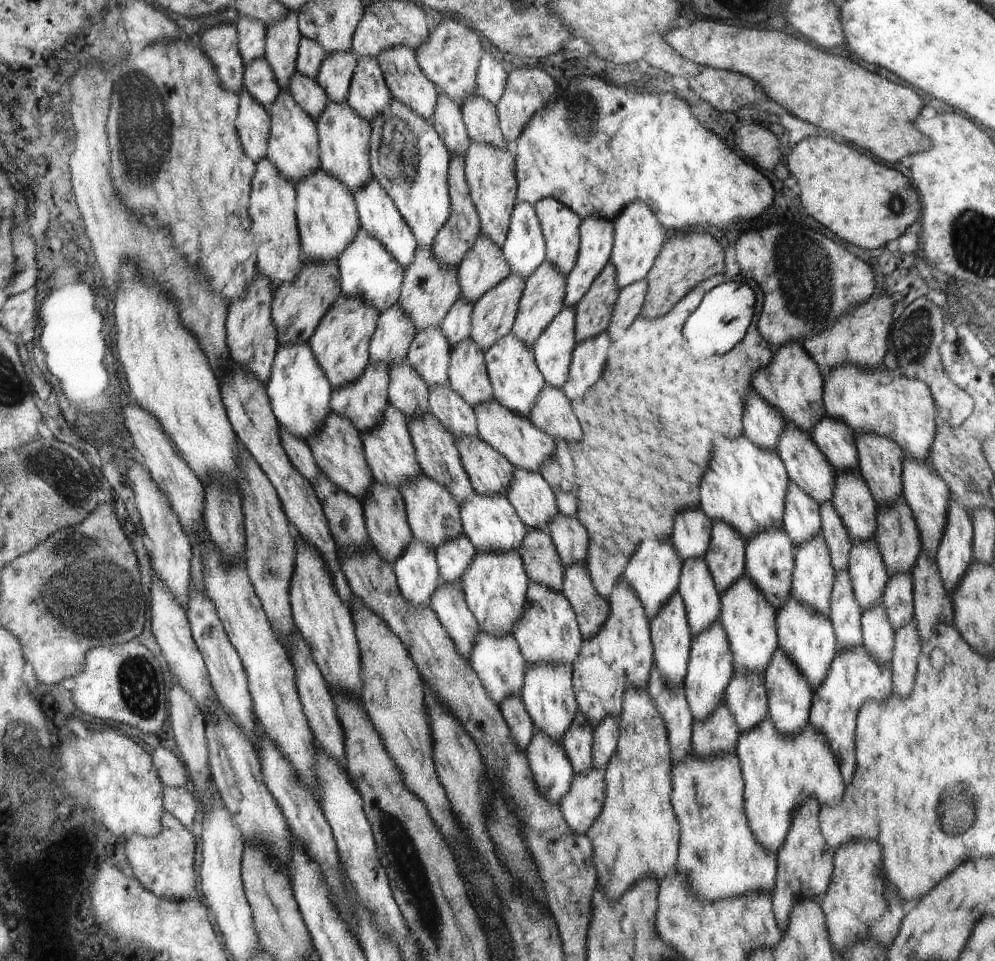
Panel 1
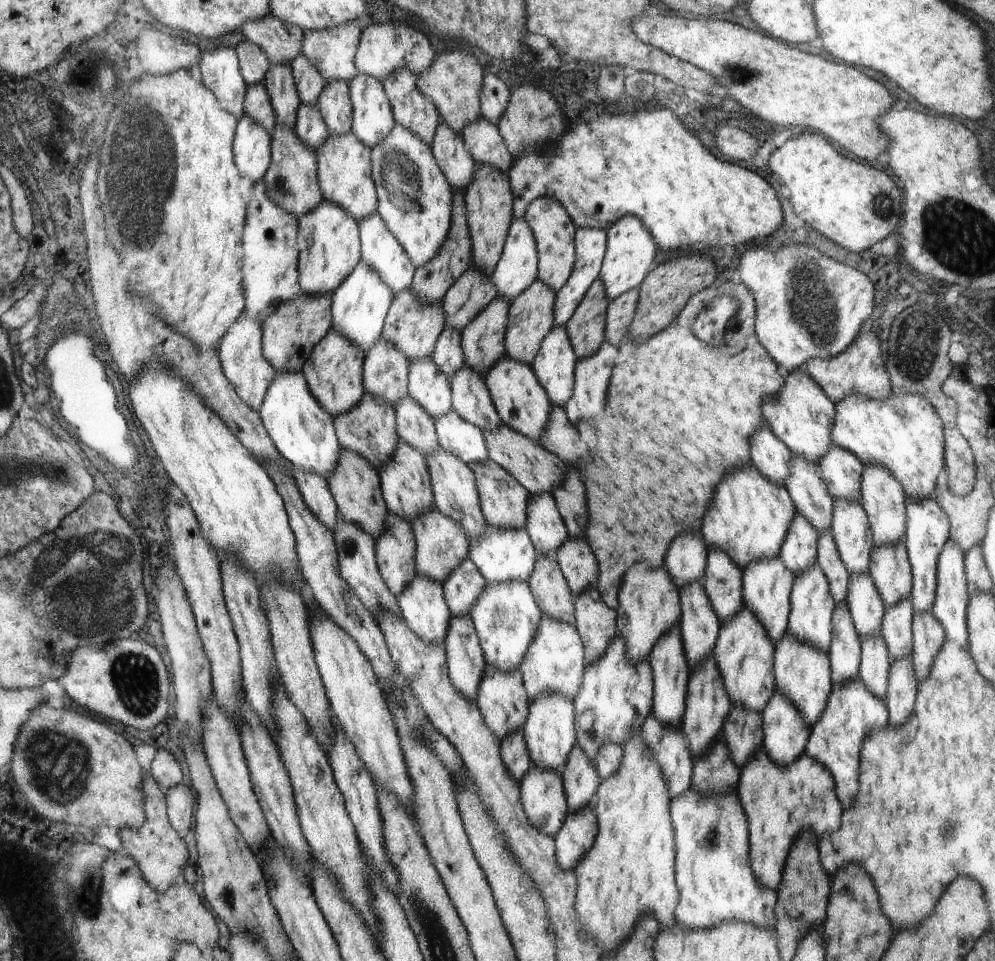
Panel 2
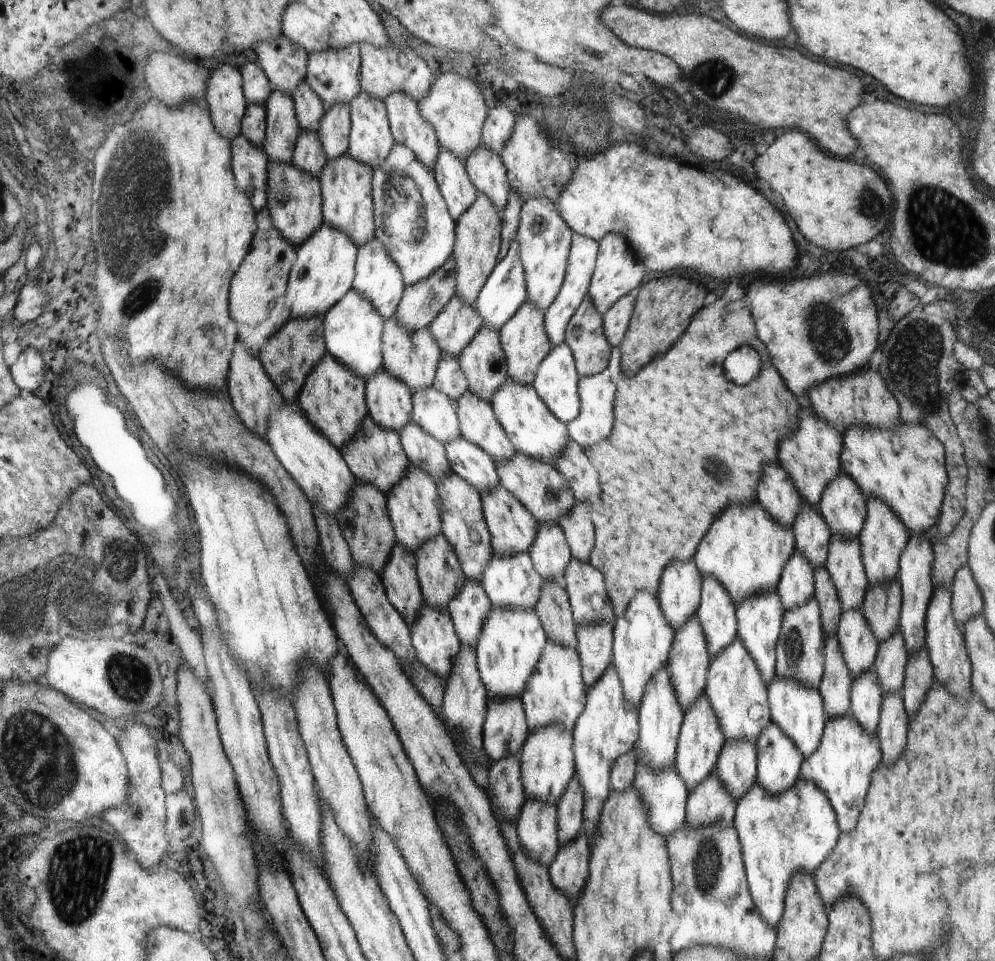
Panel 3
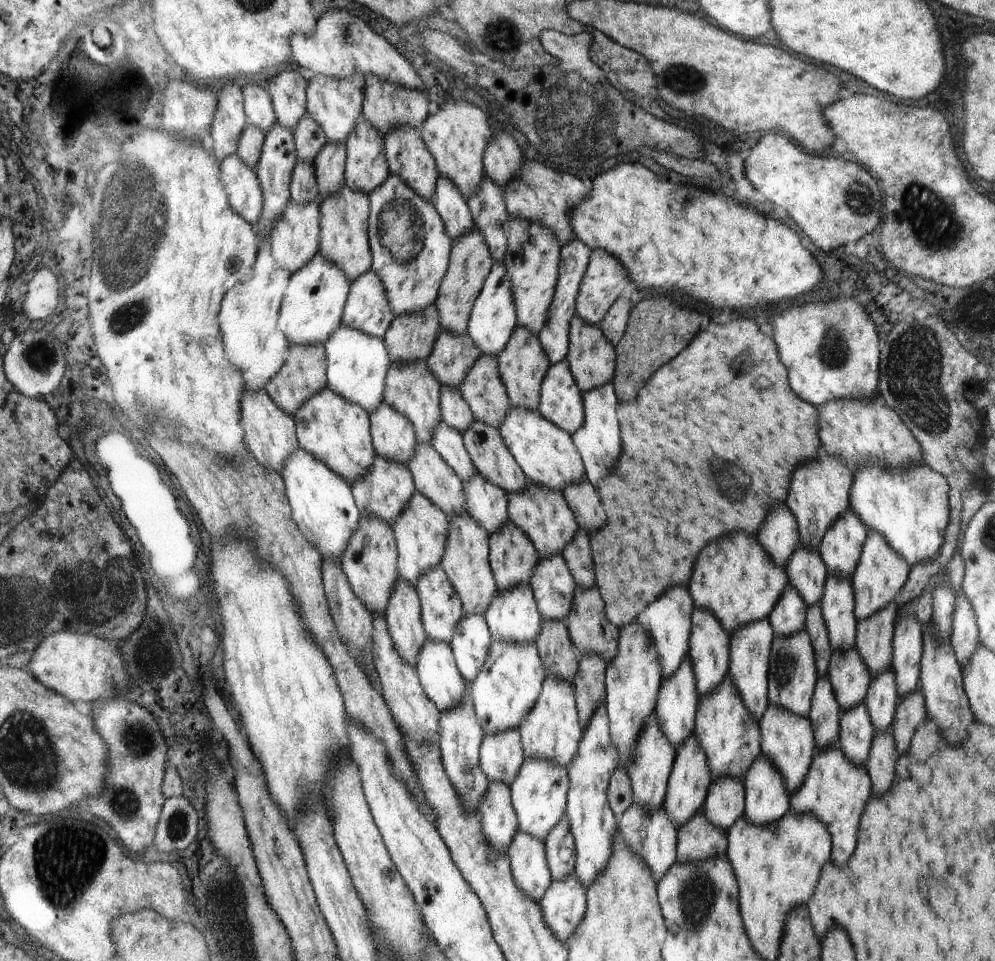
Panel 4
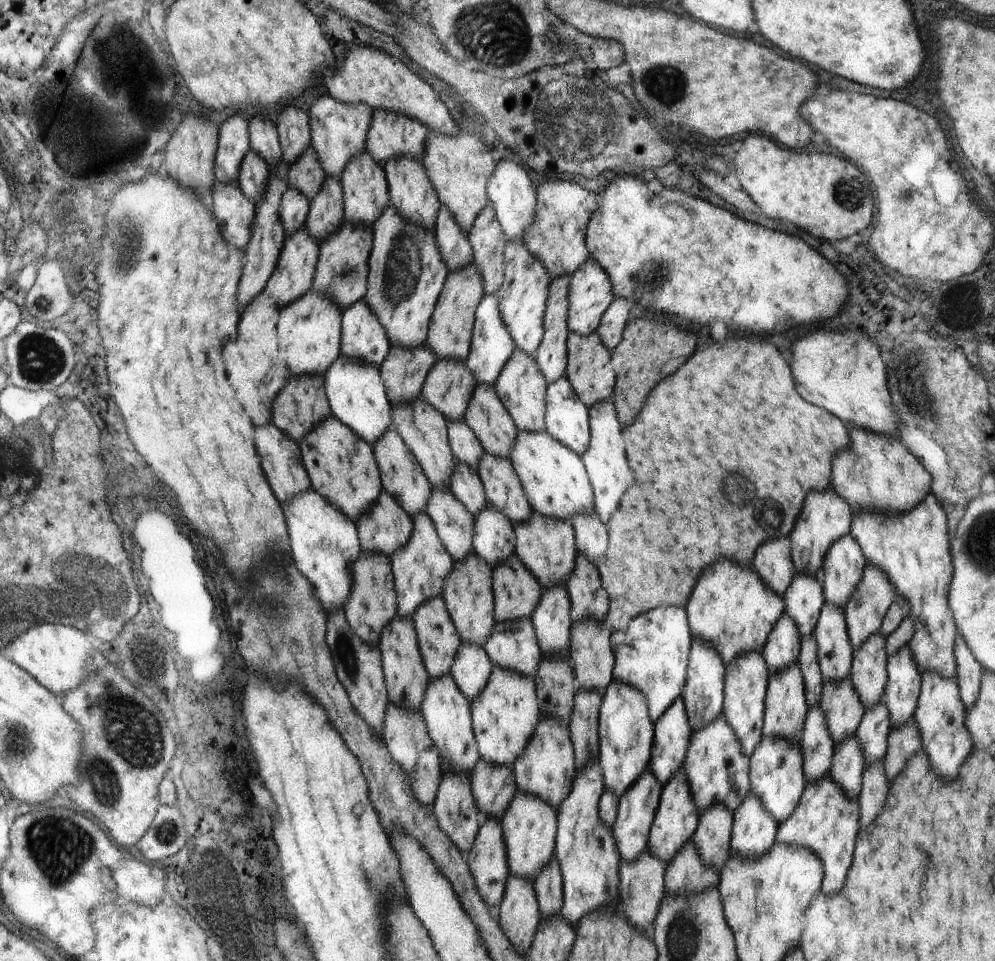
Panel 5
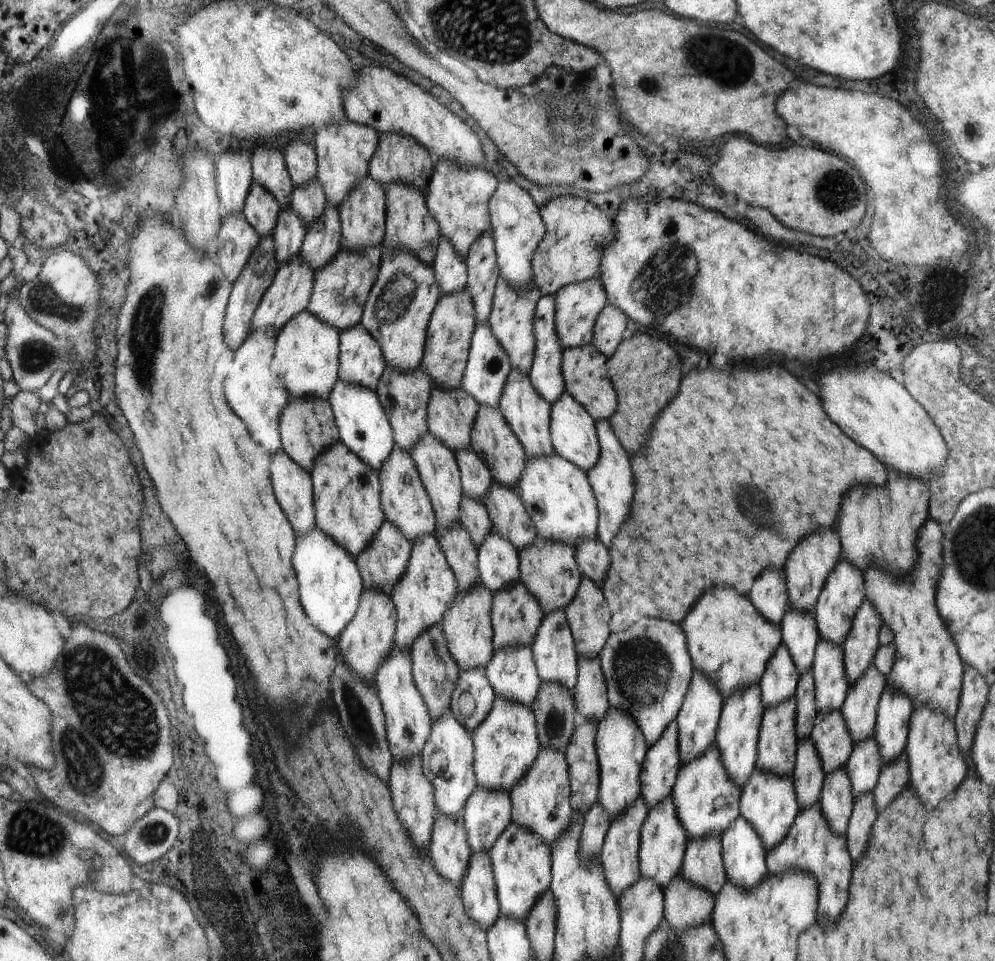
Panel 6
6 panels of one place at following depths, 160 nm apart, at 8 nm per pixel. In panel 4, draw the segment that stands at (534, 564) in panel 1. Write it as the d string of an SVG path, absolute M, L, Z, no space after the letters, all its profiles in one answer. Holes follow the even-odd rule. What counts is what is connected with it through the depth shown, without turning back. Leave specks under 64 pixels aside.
M543 620L535 642L546 676L552 673L572 681L579 667L579 653L570 638L565 621Z

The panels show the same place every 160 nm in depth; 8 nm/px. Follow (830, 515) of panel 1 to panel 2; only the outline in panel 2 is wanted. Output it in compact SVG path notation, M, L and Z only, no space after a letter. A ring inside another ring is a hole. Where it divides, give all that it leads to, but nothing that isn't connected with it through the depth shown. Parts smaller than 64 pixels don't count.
M831 527L819 532L815 560L818 561L829 580L830 594L835 604L846 600L847 584L851 574L841 561Z

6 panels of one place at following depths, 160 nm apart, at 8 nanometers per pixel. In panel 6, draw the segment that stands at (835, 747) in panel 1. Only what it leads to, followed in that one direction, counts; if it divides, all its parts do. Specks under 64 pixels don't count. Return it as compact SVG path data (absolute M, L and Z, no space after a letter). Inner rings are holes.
M819 802L816 805L800 811L794 826L780 844L767 850L767 867L772 874L788 872L790 867L800 867L810 871L819 881L819 908L820 922L826 924L830 920L836 920L840 912L846 906L848 898L848 886L850 886L850 874L852 874L852 857L847 848L847 838L832 830L827 817L823 815Z

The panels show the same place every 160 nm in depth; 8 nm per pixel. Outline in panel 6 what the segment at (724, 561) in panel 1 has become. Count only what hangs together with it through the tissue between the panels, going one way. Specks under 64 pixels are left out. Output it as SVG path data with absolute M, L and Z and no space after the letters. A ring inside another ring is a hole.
M696 669L696 680L691 681L692 692L688 692L688 700L684 699L684 712L680 712L680 720L674 720L679 727L679 753L682 763L690 763L691 760L700 758L702 754L706 754L708 746L714 744L714 734L718 734L716 728L719 728L720 710L723 710L724 702L718 685L700 669Z

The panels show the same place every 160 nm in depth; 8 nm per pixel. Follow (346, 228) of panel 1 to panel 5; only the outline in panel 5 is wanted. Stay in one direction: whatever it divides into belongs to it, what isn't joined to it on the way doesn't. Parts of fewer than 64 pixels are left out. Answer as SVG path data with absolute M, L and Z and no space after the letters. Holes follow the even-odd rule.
M310 288L310 291L306 292L302 298L280 308L278 333L279 348L282 350L281 357L290 369L290 376L324 376L325 372L330 370L330 366L342 354L342 308L330 295L325 295L323 292Z

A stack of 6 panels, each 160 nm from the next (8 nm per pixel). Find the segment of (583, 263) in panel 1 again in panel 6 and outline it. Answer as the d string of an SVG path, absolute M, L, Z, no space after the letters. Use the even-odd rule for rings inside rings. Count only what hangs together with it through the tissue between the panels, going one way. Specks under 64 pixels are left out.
M555 294L543 295L535 310L535 358L531 364L529 376L535 389L550 403L556 403L566 392L566 381L563 379L563 345L555 323Z

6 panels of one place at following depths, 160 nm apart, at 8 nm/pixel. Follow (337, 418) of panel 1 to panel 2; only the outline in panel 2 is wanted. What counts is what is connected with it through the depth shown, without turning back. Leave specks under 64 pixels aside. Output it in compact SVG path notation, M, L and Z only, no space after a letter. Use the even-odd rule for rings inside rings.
M340 446L338 468L332 475L327 476L330 492L332 493L337 512L346 520L357 524L362 530L370 533L375 540L386 531L389 510L383 497L379 471L369 460L360 453Z

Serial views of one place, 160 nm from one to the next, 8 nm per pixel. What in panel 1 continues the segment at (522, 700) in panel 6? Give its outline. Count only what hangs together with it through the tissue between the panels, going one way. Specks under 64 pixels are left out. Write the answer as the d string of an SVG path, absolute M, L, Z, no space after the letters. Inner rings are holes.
M474 490L474 495L464 501L459 507L462 516L464 534L475 545L476 552L518 551L526 540L527 525L520 520L519 513L506 495L480 494Z

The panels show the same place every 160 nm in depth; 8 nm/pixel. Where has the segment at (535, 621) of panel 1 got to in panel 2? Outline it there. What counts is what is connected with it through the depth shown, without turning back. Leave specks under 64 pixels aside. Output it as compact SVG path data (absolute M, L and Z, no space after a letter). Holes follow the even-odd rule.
M546 615L542 616L539 625L540 636L535 636L524 658L524 668L519 668L527 699L533 702L534 699L543 698L544 695L557 691L574 700L582 686L583 672L586 668L584 647L577 628L575 625Z

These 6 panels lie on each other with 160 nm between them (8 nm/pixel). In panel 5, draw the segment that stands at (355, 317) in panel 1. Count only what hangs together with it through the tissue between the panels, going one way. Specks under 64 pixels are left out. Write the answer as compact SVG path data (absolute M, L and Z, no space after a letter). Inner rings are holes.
M334 413L302 439L299 447L311 486L316 492L332 501L353 521L374 508L383 490L382 473L379 471L374 448L343 421L338 420Z

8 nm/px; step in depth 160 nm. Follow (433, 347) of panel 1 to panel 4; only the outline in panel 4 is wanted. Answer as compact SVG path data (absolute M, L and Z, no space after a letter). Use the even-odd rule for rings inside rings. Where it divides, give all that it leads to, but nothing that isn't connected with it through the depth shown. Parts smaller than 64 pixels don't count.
M443 418L432 429L429 443L455 469L461 481L465 481L472 473L476 472L470 455L464 446L461 432L448 426Z

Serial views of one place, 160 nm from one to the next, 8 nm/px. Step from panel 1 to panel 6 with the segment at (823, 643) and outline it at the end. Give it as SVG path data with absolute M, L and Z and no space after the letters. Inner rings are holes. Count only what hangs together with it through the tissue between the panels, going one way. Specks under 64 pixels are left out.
M756 768L742 791L742 798L739 800L741 815L757 830L767 850L778 846L788 836L790 828L794 826L796 818L802 811L796 798L792 776Z

